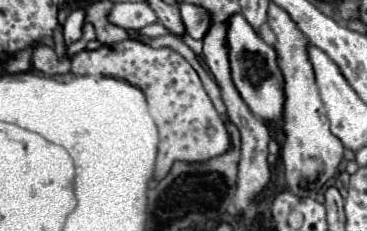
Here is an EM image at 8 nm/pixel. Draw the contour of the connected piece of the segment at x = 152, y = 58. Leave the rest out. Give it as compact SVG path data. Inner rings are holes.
M126 39L114 45L102 45L94 51L80 51L72 57L72 75L112 75L140 87L160 133L158 161L154 171L156 181L162 181L176 161L208 161L230 149L230 135L208 93L204 91L198 73L180 53L170 47L152 49L146 43ZM206 127L214 127L216 133L208 137Z

